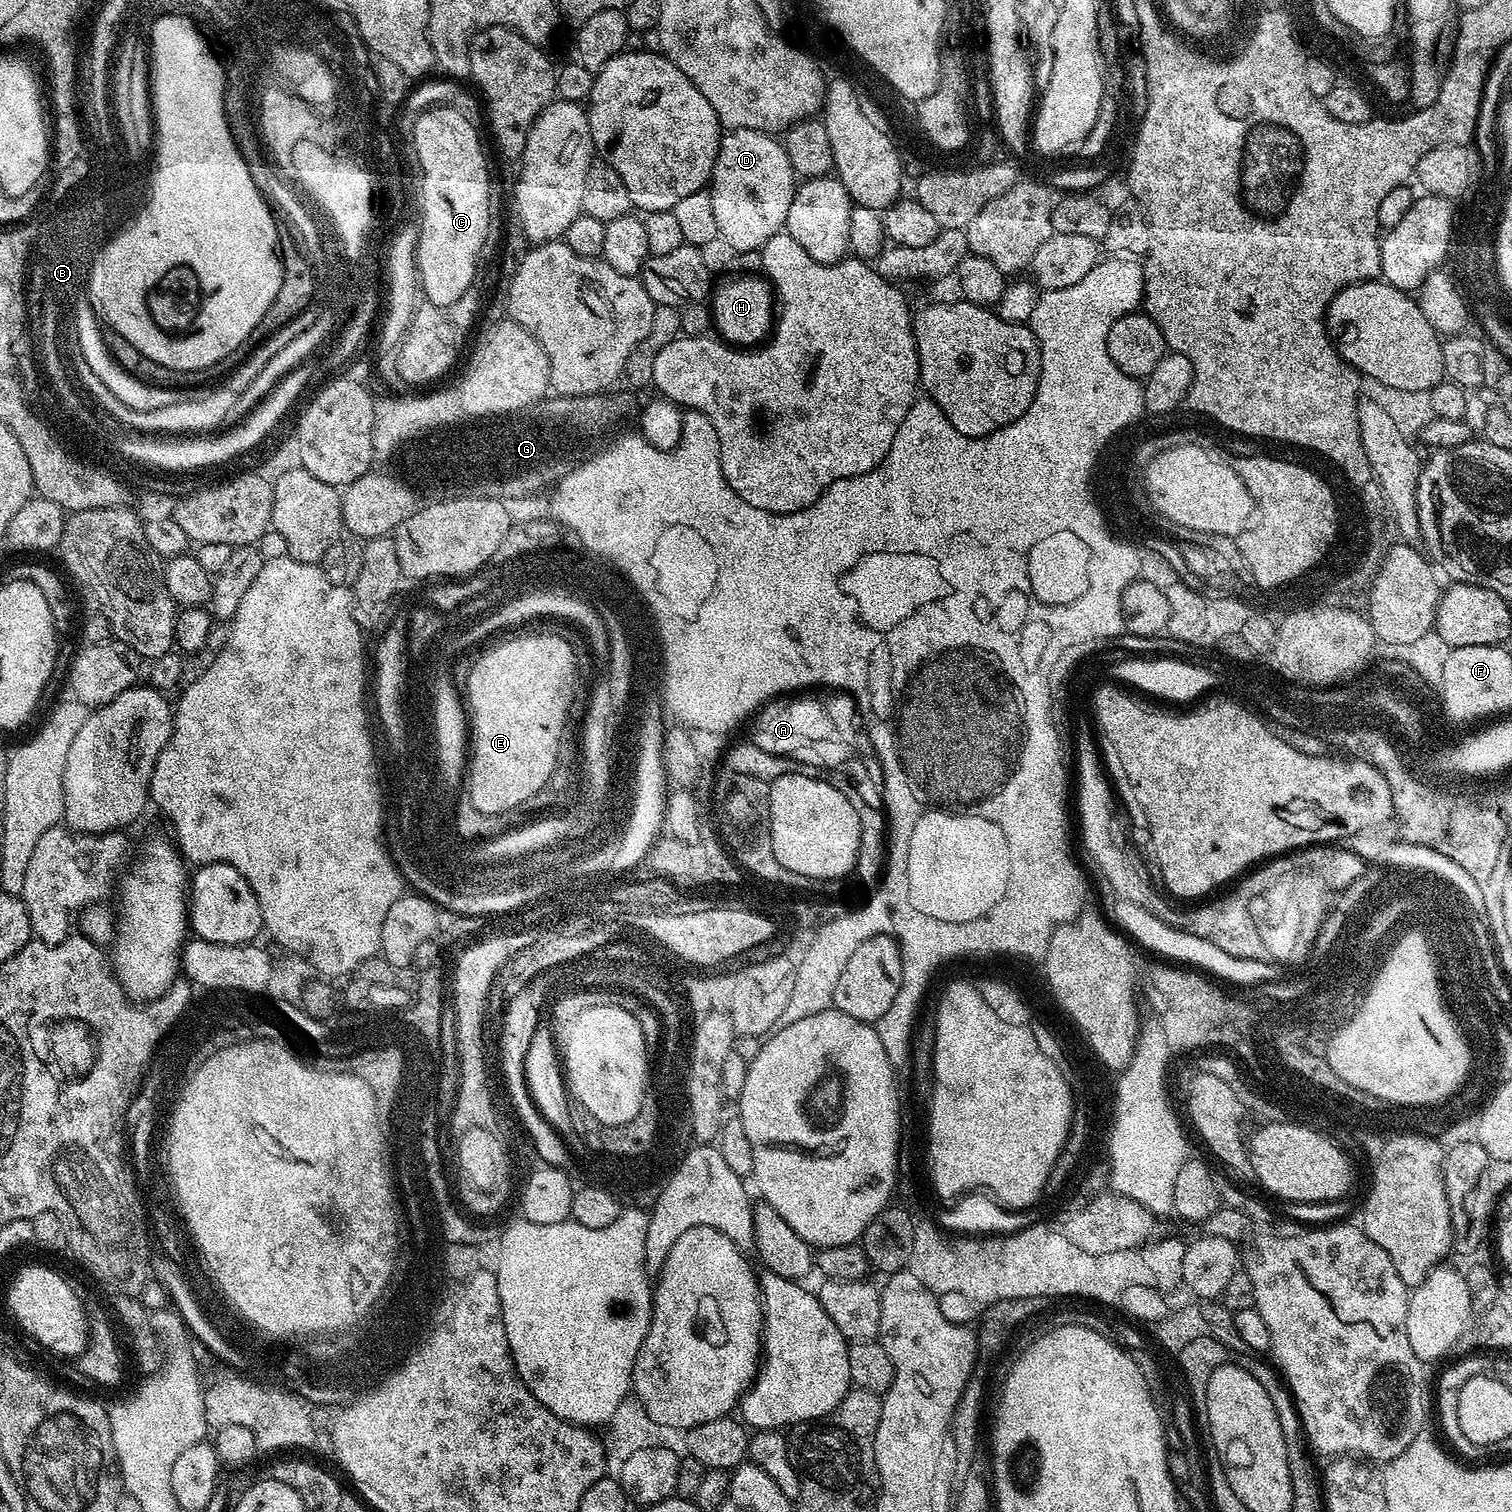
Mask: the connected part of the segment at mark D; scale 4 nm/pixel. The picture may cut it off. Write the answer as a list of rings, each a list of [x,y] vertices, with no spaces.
[[[745,128],[725,131],[710,181],[719,239],[736,252],[763,248],[775,232],[784,228],[797,187],[798,177],[790,166],[790,158],[775,135]]]

